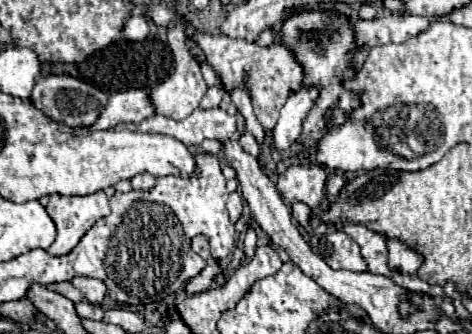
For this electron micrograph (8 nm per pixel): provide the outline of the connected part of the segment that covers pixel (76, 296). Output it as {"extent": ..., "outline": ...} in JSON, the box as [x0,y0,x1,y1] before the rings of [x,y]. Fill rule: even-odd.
{"extent":[48,283,84,303],"outline":[[[52,283],[48,289],[50,289],[50,291],[56,291],[56,293],[60,293],[60,295],[64,295],[64,297],[68,297],[68,299],[74,301],[74,303],[80,303],[80,301],[84,299],[84,295],[82,295],[72,283]]]}

